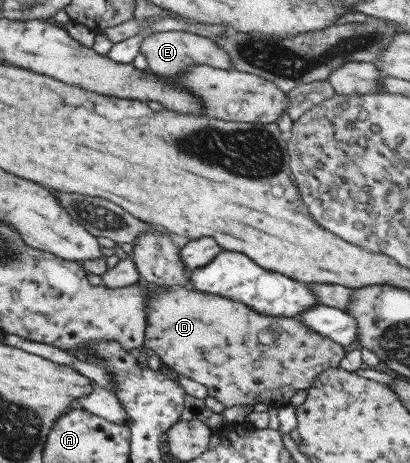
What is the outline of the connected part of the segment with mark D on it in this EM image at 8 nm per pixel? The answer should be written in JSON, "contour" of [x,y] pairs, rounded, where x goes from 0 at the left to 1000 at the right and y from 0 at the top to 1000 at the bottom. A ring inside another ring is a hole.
{"contour":[[[344,603],[324,611],[354,620],[363,633],[346,747],[376,762],[427,810],[446,810],[500,834],[505,855],[539,868],[549,881],[646,873],[680,883],[702,873],[720,842],[749,842],[778,803],[827,795],[827,778],[844,765],[837,745],[741,704],[720,685],[637,680],[583,650],[476,629],[456,618],[380,618]]]}

